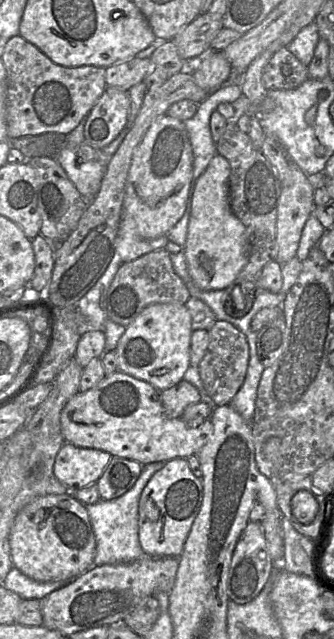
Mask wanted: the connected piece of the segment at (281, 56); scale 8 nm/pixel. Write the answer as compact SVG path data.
M284 47L265 66L262 82L267 90L289 90L300 86L309 78L308 66Z

